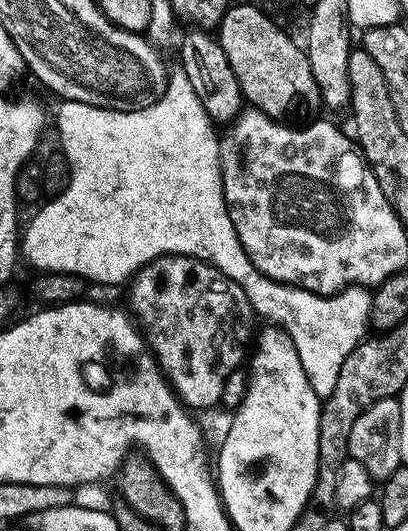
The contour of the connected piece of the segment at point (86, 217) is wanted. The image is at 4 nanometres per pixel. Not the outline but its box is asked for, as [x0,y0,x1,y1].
[22,68,372,400]

